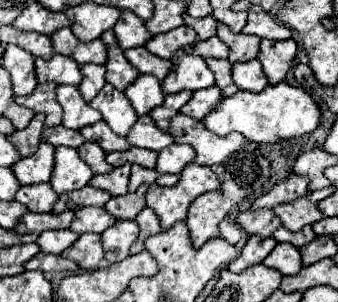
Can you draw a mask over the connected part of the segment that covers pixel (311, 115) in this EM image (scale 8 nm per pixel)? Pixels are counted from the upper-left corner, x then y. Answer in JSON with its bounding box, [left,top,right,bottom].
[203,82,321,144]

